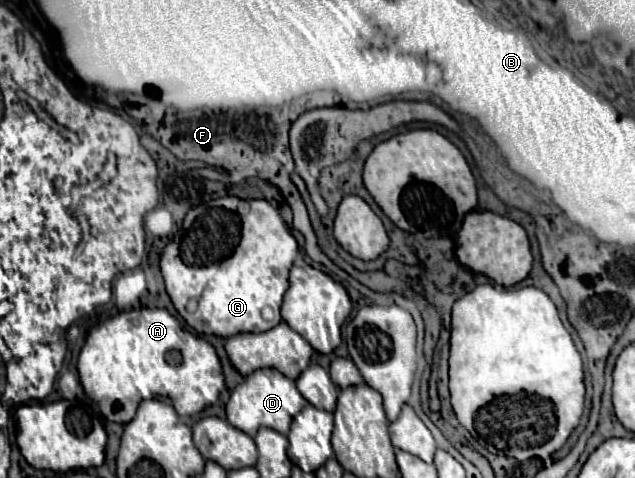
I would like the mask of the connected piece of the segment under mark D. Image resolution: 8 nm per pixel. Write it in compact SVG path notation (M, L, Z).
M262 368L262 370L256 370L254 374L246 376L246 380L234 388L234 392L226 404L226 418L234 428L246 432L248 436L256 436L260 426L272 428L280 434L288 434L292 418L304 406L306 406L306 400L298 392L294 380L286 378L284 374L280 374L274 368Z

